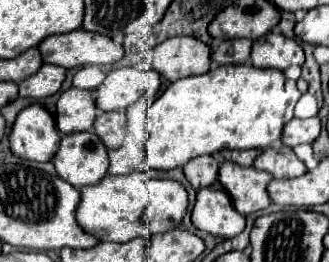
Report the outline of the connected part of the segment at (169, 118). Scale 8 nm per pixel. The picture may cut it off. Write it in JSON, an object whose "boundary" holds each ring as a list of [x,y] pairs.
{"boundary":[[[244,63],[244,65],[222,65],[222,67],[212,67],[210,71],[202,73],[202,75],[196,75],[196,77],[186,77],[186,79],[180,79],[180,81],[174,81],[168,85],[168,89],[150,105],[150,111],[148,111],[148,119],[146,119],[146,129],[148,129],[148,140],[145,143],[146,151],[146,163],[150,169],[162,169],[162,171],[168,171],[168,169],[176,169],[177,167],[184,167],[190,159],[198,157],[198,155],[212,155],[212,153],[218,153],[222,149],[266,149],[270,147],[274,141],[280,139],[282,135],[282,127],[284,123],[288,123],[292,117],[294,117],[294,105],[298,103],[300,99],[300,91],[296,87],[296,81],[292,79],[286,79],[286,75],[278,69],[258,69],[254,67],[252,63]]]}

